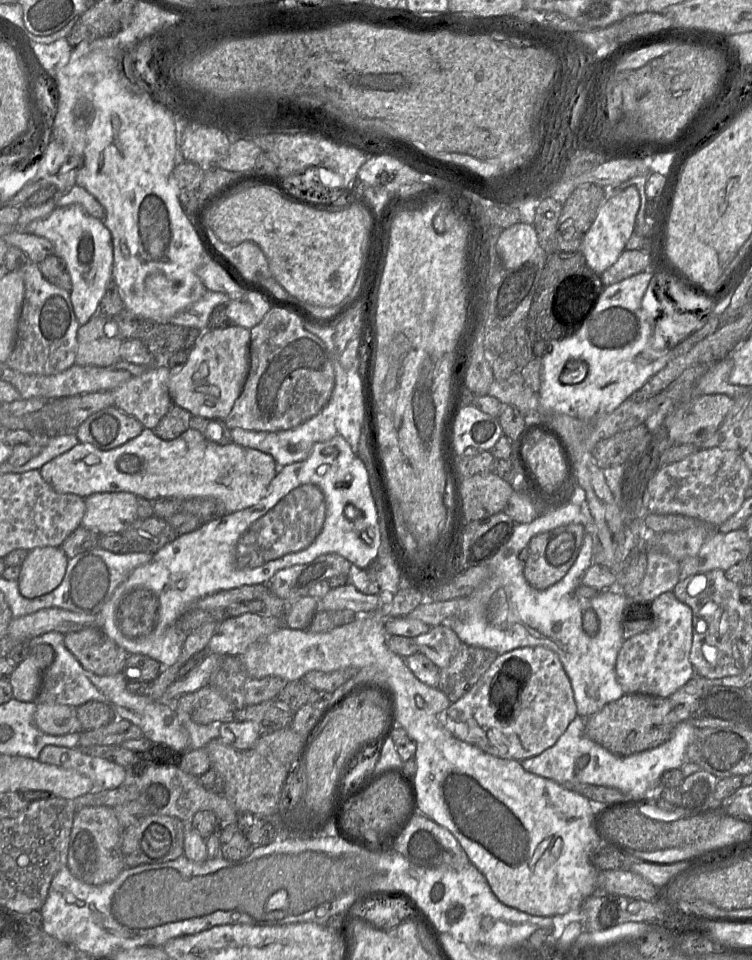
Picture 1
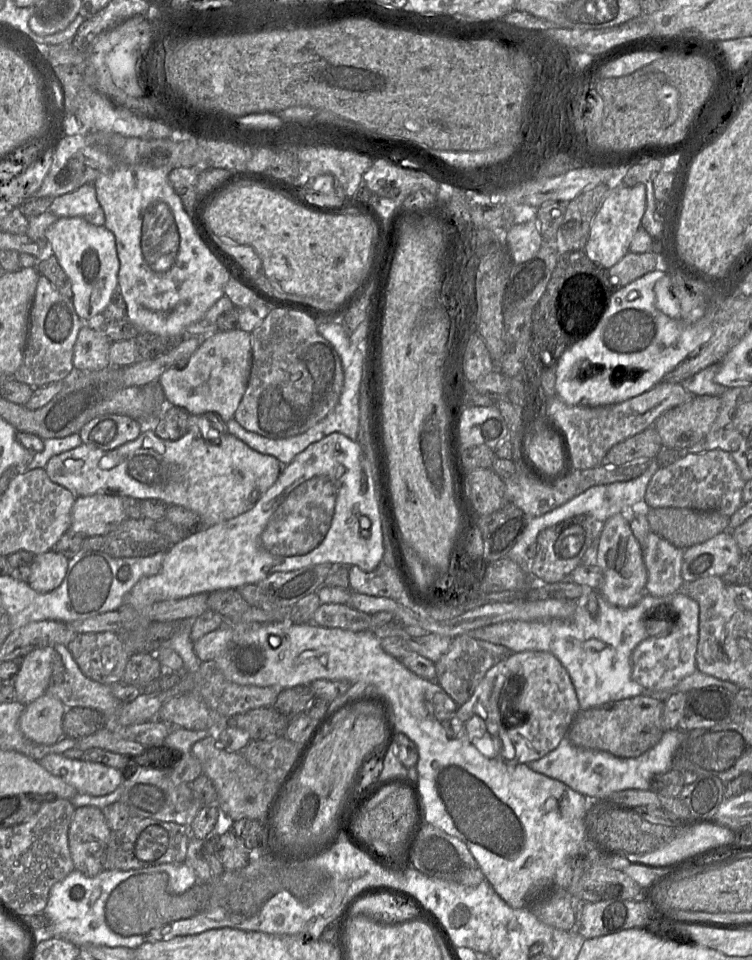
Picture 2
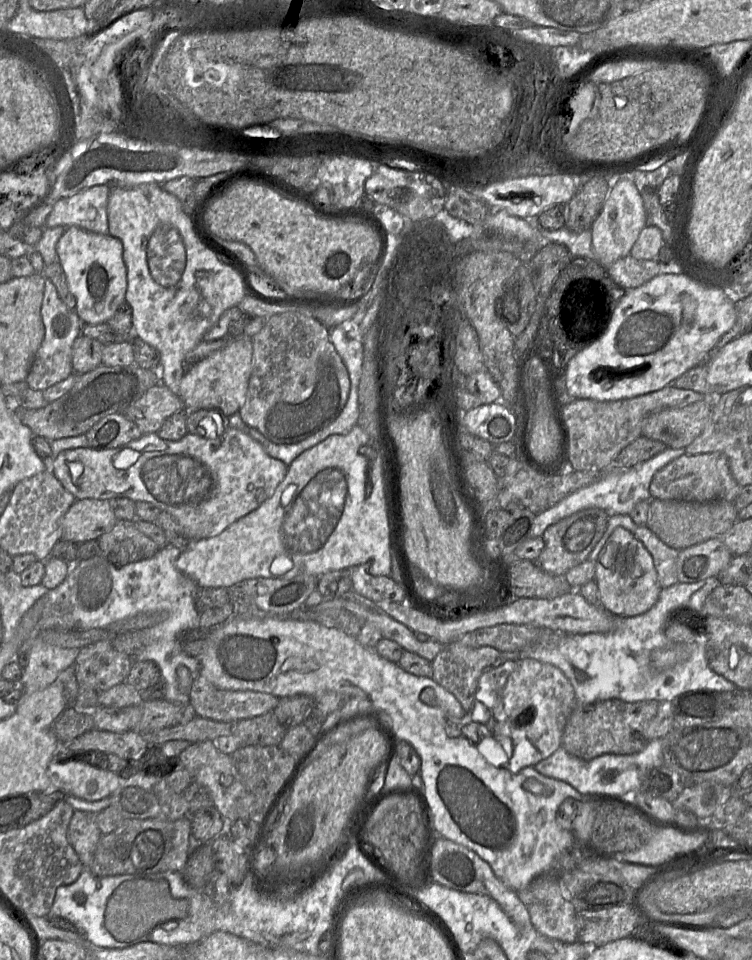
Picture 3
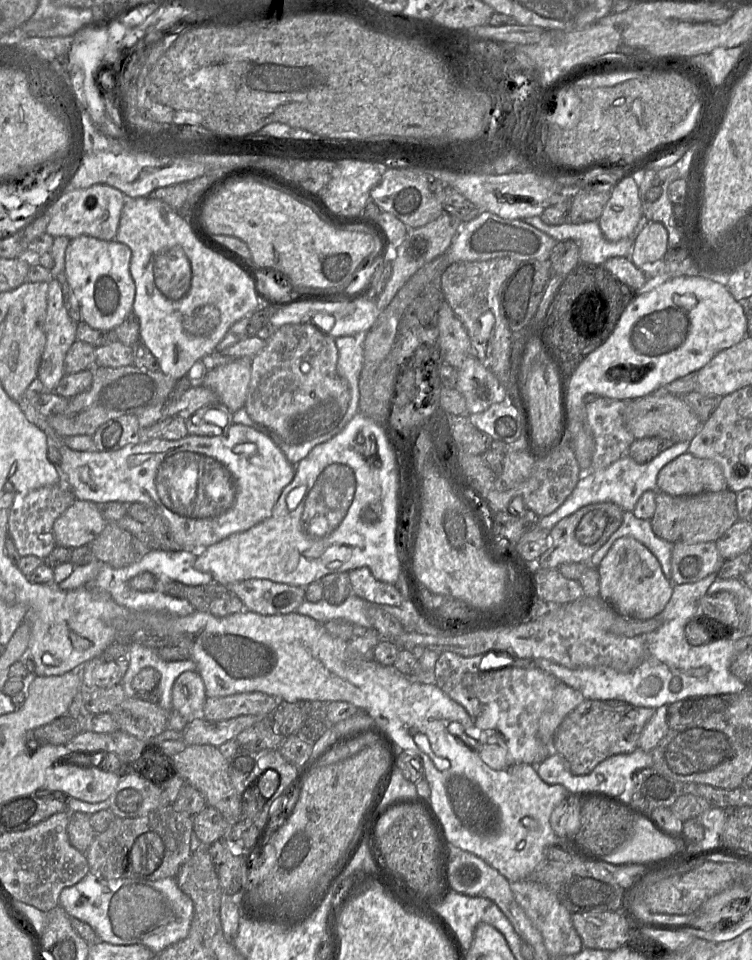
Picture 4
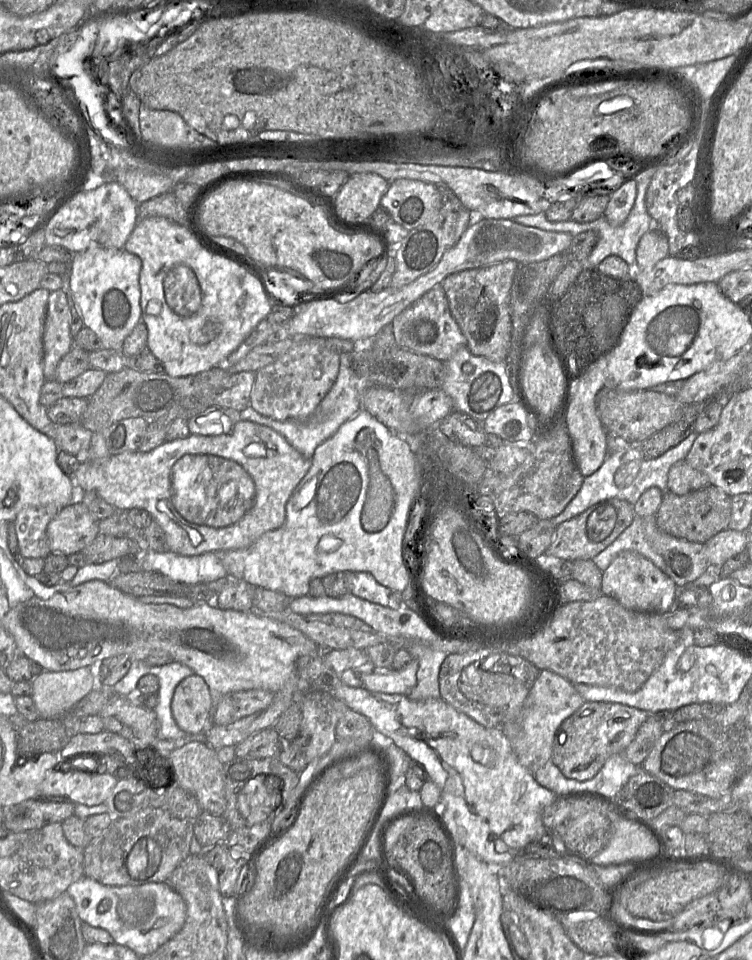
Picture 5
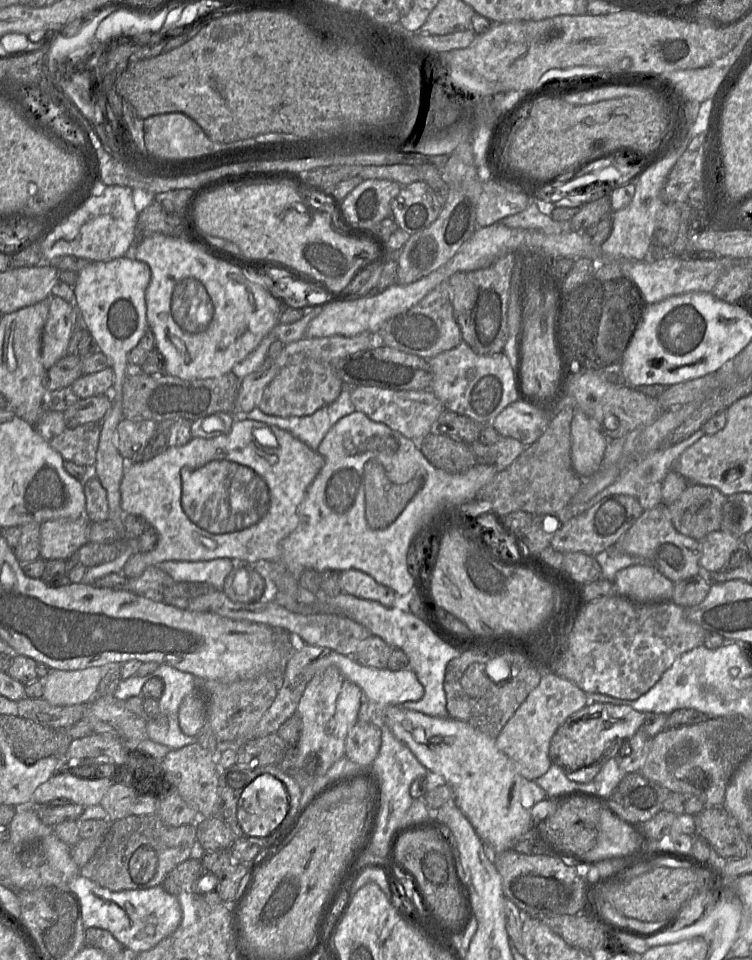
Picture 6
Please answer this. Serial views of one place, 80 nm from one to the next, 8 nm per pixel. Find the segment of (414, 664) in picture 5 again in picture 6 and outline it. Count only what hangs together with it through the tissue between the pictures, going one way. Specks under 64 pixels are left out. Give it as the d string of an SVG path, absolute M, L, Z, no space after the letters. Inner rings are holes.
M329 651L315 661L315 674L323 669L335 666L342 675L360 687L363 703L358 712L358 720L370 722L381 729L381 709L388 705L399 705L407 701L417 701L424 695L424 688L412 669L393 671L389 668L374 668L359 664L354 657Z

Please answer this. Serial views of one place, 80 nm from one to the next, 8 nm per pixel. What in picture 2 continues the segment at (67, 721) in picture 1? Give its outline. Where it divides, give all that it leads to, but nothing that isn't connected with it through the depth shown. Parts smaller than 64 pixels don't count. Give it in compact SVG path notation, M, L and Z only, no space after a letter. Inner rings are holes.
M45 692L26 705L19 719L20 730L37 744L55 744L64 736L62 720L66 710L59 699Z

